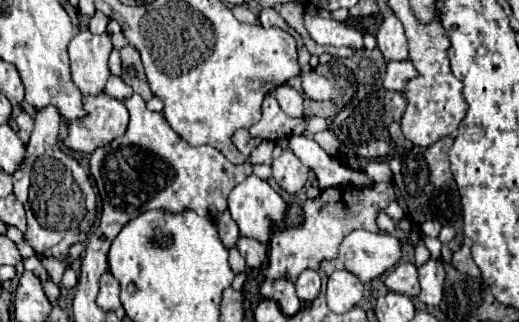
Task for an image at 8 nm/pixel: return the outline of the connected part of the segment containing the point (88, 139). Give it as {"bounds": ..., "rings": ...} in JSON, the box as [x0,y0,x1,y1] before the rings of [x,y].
{"bounds":[64,93,128,153],"rings":[[[108,93],[84,97],[86,115],[68,123],[64,147],[80,153],[92,153],[96,147],[120,137],[128,125],[128,111],[122,101]]]}

